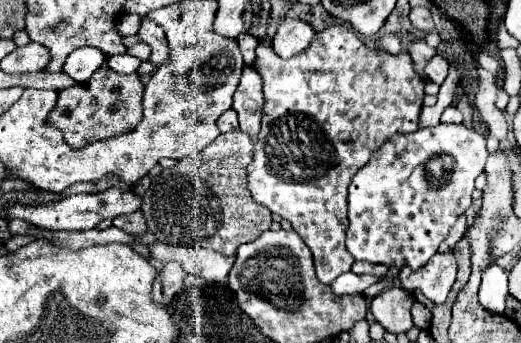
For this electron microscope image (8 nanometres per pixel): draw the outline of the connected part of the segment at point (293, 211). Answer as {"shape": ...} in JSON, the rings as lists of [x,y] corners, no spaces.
{"shape":[[[329,26],[327,30],[317,32],[311,44],[289,60],[279,58],[271,44],[261,38],[253,68],[263,80],[265,106],[253,162],[247,166],[249,192],[255,202],[293,224],[293,230],[313,254],[317,278],[323,284],[329,284],[353,266],[353,256],[349,256],[345,248],[345,228],[349,224],[345,212],[345,192],[349,188],[349,180],[363,164],[369,162],[371,154],[377,152],[389,136],[419,130],[417,124],[425,98],[425,78],[413,70],[413,60],[407,54],[407,42],[403,42],[399,56],[391,56],[389,52],[369,50],[347,26]]]}

